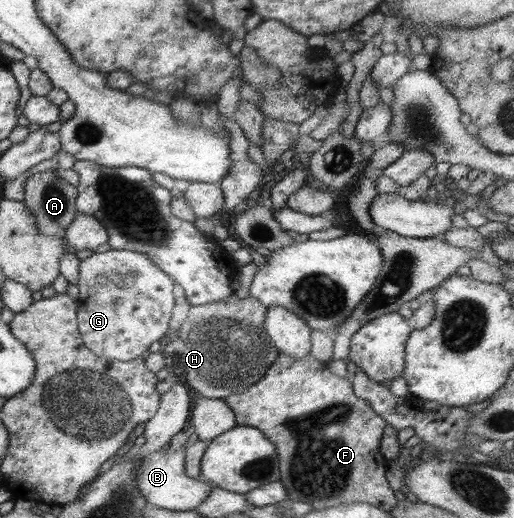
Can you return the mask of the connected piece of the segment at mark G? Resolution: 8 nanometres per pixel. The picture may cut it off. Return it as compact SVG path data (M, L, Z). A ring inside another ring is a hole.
M107 250L80 260L77 326L83 344L95 356L127 362L151 351L167 330L173 285L149 258L128 250Z

